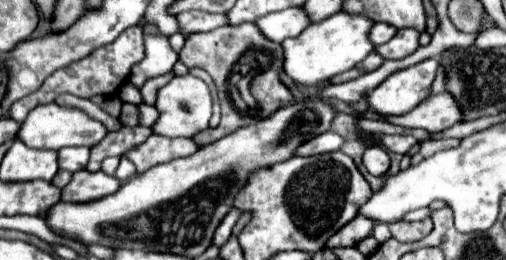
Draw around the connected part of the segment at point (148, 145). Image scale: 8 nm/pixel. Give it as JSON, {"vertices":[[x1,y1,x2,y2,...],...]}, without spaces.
{"vertices":[[152,134,144,144,140,144,138,148,130,150,126,154,126,158,130,162,134,162,138,174,150,170,156,164,164,164,176,158,184,158,190,156,198,150,198,146,194,144,194,140,188,138,164,138,158,134]]}

